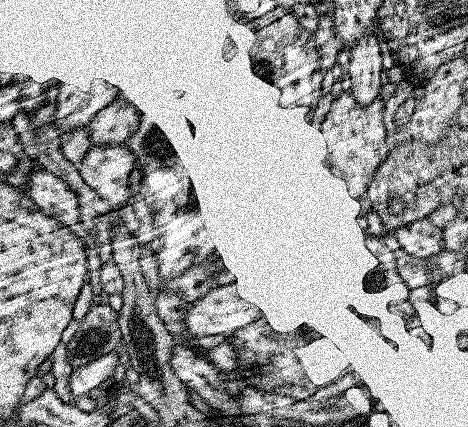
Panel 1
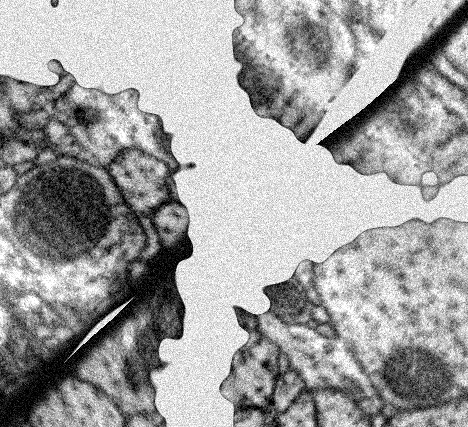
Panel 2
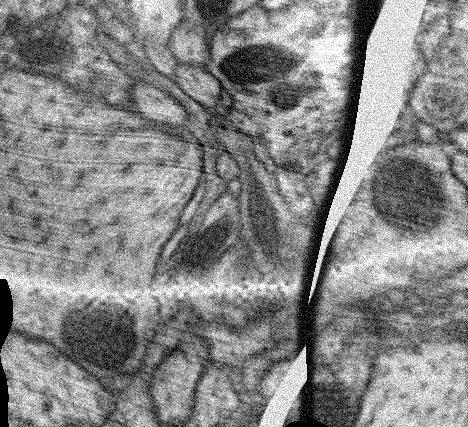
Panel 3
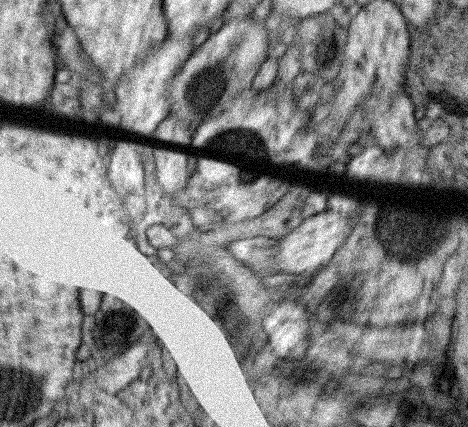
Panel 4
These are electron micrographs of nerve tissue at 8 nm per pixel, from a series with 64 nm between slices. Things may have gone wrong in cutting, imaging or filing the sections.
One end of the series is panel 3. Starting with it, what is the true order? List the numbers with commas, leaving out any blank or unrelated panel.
3, 1, 4, 2

